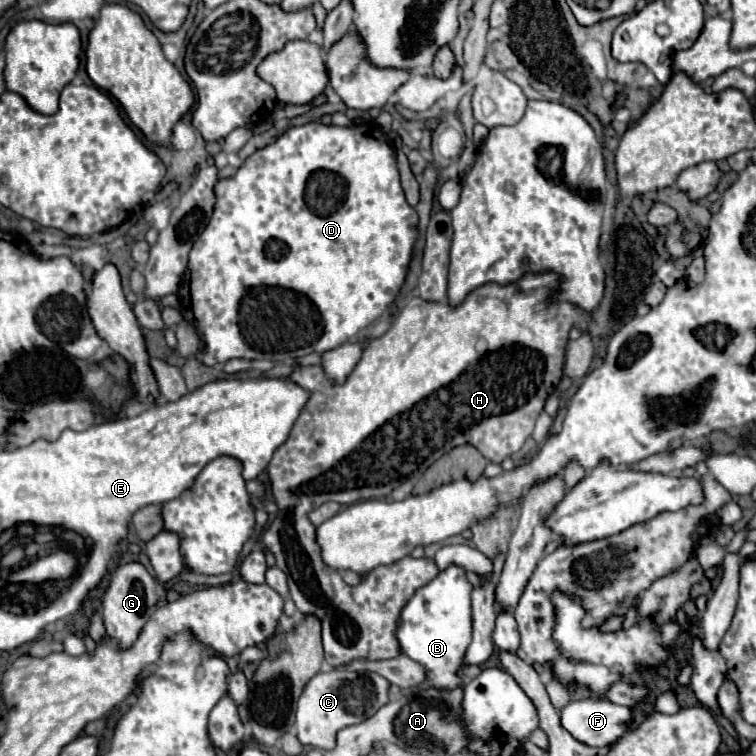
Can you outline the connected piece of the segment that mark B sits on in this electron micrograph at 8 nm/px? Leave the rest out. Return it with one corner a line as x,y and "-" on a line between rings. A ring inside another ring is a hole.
453,564
421,586
399,614
397,640
401,654
419,662
425,678
437,690
455,690
463,684
459,670
465,666
463,658
471,642
471,592
473,584
467,580
467,570

